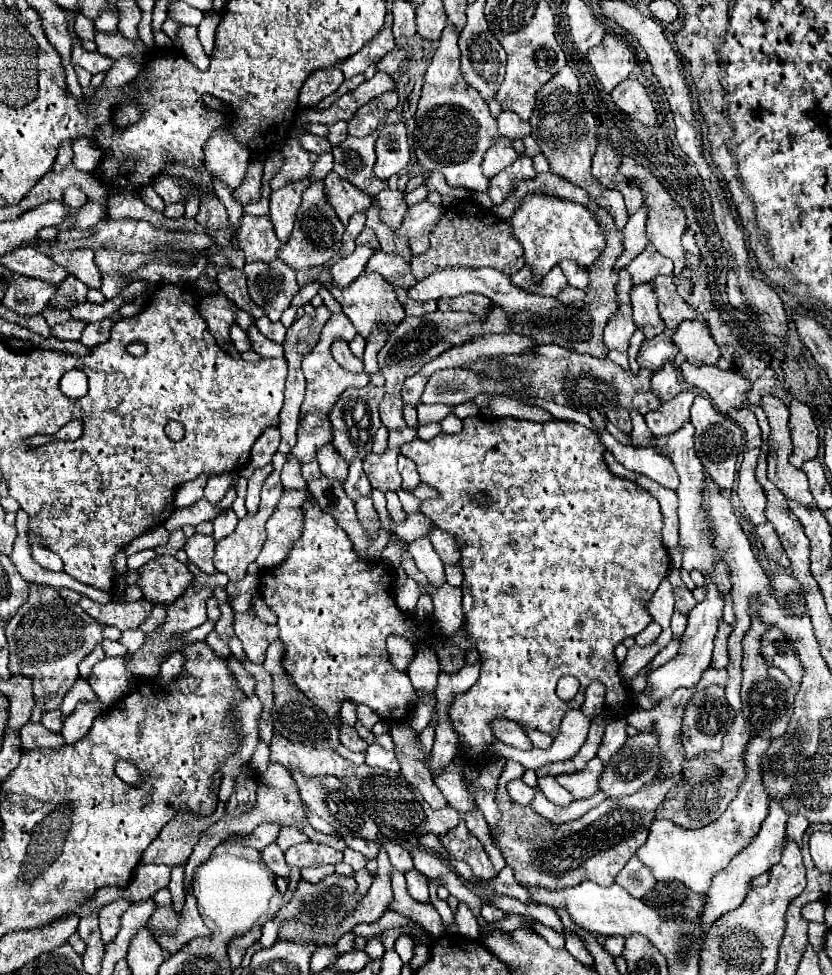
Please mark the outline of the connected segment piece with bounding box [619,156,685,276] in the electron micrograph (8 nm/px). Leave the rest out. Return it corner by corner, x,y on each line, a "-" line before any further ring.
621,156
621,166
619,172
623,176
627,176
633,182
641,182
641,192
643,192
643,202
647,208
647,238
649,242
667,258
673,260
675,264
675,276
679,276
679,272
685,266
685,250
681,248
681,236
685,232
685,214
683,208
671,198
671,194
667,192
667,188
655,178
651,176
651,172
647,172
647,168
643,168
637,160
631,160
629,156

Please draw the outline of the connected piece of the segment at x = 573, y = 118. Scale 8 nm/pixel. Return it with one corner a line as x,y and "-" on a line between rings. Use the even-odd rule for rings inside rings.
565,66
559,74
553,76
551,82
547,82
539,90
537,106
533,110
529,124
533,128
531,136
537,140
543,156
551,164
551,172
555,176
565,178
571,184
579,184
583,190
587,190
587,194
595,200
595,204
599,204
599,208
605,208
607,212
611,212
611,216
615,220
615,228
623,230
627,224
627,218
629,218
623,196
619,196
617,190
603,188
591,174
591,158
599,144
597,134
595,134
595,118
593,118
593,114
589,114
585,110
577,76
573,74
573,70
569,70
569,66

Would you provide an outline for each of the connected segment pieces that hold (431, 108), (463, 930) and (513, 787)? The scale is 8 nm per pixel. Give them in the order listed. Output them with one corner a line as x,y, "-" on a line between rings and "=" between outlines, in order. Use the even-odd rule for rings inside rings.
449,22
439,38
437,52
431,60
431,66
425,72
423,90
419,98
419,106
415,112
415,132
413,132
413,150
417,164
427,170
439,170
451,186
473,190
471,198
481,202
483,208
491,210
495,204
487,196
487,178
481,174
481,160
483,154
491,148
493,138
499,136
497,120
489,114
487,102
465,84
459,72
459,46
457,46
459,32
=
459,904
457,912
455,912
455,922
459,926
459,934
469,938
469,940
479,940
479,926
477,920
471,912
467,912
467,906
=
511,780
507,784
507,790
509,790
509,796
513,798
513,802
517,802
521,806
529,806
533,800
533,794
535,794
535,790
529,788
523,780

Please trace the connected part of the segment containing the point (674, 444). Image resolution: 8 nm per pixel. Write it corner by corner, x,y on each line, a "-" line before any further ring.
687,422
681,430
667,434
667,436
653,436
651,438
653,446
663,448
667,452
667,456
671,458
671,462
677,468
679,474
679,488
677,488
677,496
679,496
679,546
683,548
683,558
681,558
681,566
683,568
697,568
699,572
703,572
707,578
715,568
715,548
711,546
711,532
709,532
709,520
707,520
707,512
701,508
701,488
703,488
703,464
699,462
697,454
695,454
695,444
693,444
693,426

